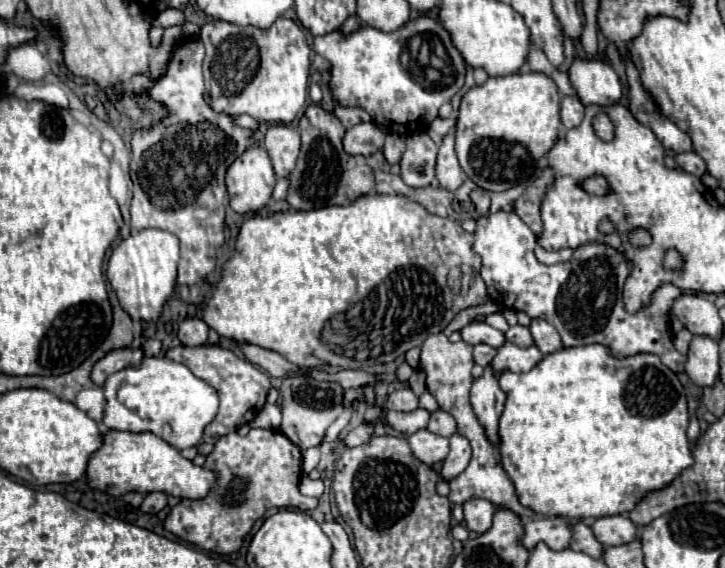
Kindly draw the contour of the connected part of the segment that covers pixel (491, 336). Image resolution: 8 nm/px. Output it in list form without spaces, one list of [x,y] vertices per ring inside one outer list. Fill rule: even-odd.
[[[478,320],[466,324],[460,330],[460,334],[462,334],[462,340],[468,342],[468,344],[472,344],[472,346],[476,346],[476,344],[490,344],[494,348],[500,348],[506,342],[504,332],[492,328],[486,322],[478,322]]]

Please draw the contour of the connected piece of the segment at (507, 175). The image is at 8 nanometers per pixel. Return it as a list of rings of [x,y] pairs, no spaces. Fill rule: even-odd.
[[[516,72],[488,78],[482,86],[468,90],[460,104],[456,122],[456,154],[466,176],[480,188],[502,192],[534,178],[538,160],[556,144],[560,130],[560,94],[552,78],[538,72]]]

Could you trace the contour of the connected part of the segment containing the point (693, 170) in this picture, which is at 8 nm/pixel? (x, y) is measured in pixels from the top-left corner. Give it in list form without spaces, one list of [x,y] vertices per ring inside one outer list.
[[[684,152],[676,156],[676,164],[686,170],[688,174],[694,174],[698,178],[702,178],[706,174],[706,162],[696,154],[696,152]]]

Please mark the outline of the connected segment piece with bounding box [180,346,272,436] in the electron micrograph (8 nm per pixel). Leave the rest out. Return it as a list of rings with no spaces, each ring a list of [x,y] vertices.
[[[200,346],[200,348],[184,348],[180,362],[192,370],[194,376],[206,380],[220,398],[220,410],[216,418],[206,426],[204,434],[208,436],[224,436],[246,424],[258,410],[266,404],[266,396],[270,386],[270,378],[266,372],[254,368],[248,360],[238,358],[234,352],[222,346]]]

